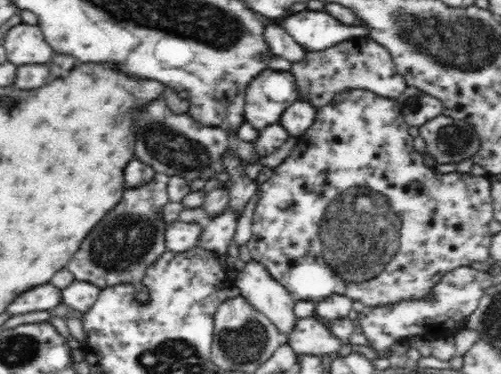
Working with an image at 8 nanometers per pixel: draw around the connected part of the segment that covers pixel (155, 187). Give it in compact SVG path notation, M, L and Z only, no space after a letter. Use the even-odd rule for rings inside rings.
M157 173L155 181L139 189L127 189L123 201L105 215L105 219L87 235L81 249L73 255L67 269L77 281L88 281L100 289L117 284L138 284L146 272L166 251L165 230L169 223L164 219L164 205L169 202L167 175ZM141 199L141 203L135 203Z

